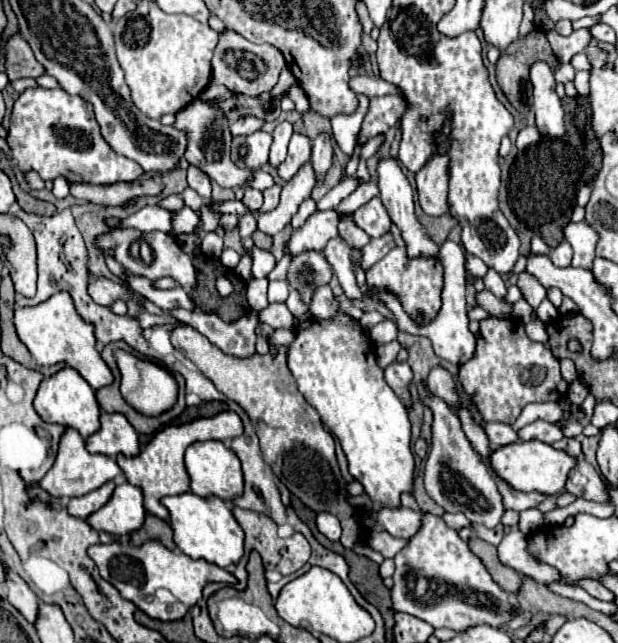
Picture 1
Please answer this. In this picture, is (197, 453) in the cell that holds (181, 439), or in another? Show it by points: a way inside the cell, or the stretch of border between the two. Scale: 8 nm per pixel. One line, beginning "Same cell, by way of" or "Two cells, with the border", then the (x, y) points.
Two cells, with the border (191, 492), (190, 477), (184, 462), (185, 451), (193, 443), (208, 440), (223, 442)

